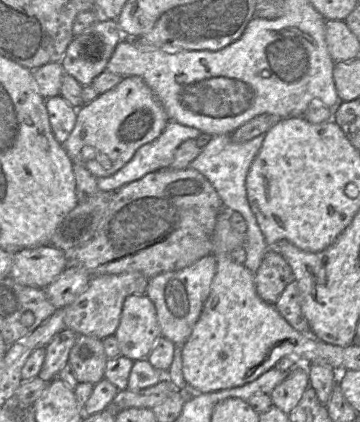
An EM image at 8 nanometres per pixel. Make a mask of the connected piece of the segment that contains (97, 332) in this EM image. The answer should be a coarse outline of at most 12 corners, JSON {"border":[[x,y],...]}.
{"border":[[141,272],[92,277],[65,308],[78,335],[115,334],[125,299],[146,293]]}

